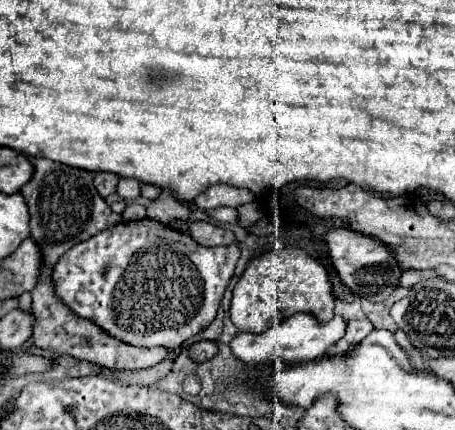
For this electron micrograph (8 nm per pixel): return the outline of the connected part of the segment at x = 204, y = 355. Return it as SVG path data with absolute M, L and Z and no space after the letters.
M195 342L189 346L189 358L195 362L209 360L217 352L217 346L213 342Z

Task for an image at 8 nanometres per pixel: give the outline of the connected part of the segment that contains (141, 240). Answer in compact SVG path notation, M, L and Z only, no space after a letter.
M143 218L137 222L119 222L107 228L105 232L99 232L97 236L65 252L65 256L61 256L61 260L53 266L53 282L61 300L77 316L91 318L107 334L117 336L119 340L125 340L127 344L169 348L171 354L155 368L139 370L139 372L119 372L117 382L123 386L129 386L129 384L149 386L169 372L171 362L175 360L175 352L183 346L183 342L211 324L221 304L223 292L229 286L231 276L235 272L239 252L241 252L239 242L229 244L229 248L225 246L205 248L197 244L185 232L173 230L151 218Z

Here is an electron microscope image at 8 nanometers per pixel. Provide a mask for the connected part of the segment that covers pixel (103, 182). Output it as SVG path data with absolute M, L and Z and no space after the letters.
M97 172L97 174L95 174L95 188L97 188L97 192L99 192L103 198L107 198L109 194L115 194L115 192L117 192L117 180L119 180L117 174Z

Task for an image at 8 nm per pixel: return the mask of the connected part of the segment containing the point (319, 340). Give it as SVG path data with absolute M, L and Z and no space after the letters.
M293 314L291 318L267 328L261 334L239 332L231 340L231 350L233 350L233 356L245 364L257 364L257 362L275 362L279 366L301 364L301 362L325 356L325 352L339 338L343 338L345 328L347 328L347 322L343 316L333 316L329 322L321 322L313 314Z

